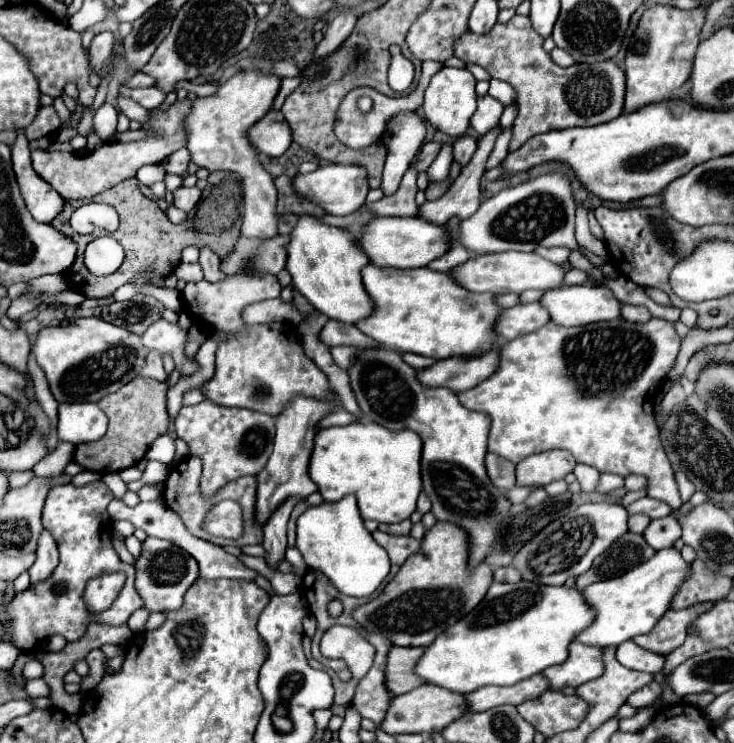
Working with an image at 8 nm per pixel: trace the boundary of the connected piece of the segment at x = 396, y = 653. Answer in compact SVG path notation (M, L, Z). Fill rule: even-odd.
M391 647L387 657L387 687L393 695L407 693L421 685L421 679L413 675L413 667L417 665L417 659L423 655L425 647Z

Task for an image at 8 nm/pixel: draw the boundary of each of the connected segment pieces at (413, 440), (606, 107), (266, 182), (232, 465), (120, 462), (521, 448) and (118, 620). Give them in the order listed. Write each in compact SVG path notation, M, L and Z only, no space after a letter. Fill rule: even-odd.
M349 423L315 433L309 477L325 501L335 503L353 493L363 519L399 523L411 517L421 491L421 437L409 429L387 431L375 423Z
M515 15L507 23L497 23L489 33L477 35L465 31L453 45L453 55L465 63L481 65L493 79L507 81L517 91L517 117L513 123L513 137L509 151L519 149L533 135L547 133L553 129L589 127L611 121L623 113L625 97L625 73L613 63L595 65L571 65L559 67L551 55L543 49L543 37L533 31L529 17Z
M259 67L249 71L237 71L209 97L197 97L193 109L185 119L187 127L187 149L191 161L207 171L231 171L239 175L243 183L243 237L269 239L277 235L277 189L273 177L263 169L259 151L251 145L247 131L253 123L261 121L263 115L273 107L275 95L281 89L281 77L275 73L263 73Z
M205 399L199 405L183 407L177 415L177 423L173 425L177 437L189 445L189 455L199 457L203 463L201 493L205 497L213 497L217 489L233 479L257 475L273 451L275 419L257 411L219 407Z
M137 377L121 387L117 393L105 395L99 401L99 407L109 417L109 429L99 441L77 445L73 461L79 463L83 469L95 473L117 473L137 465L135 461L141 461L145 457L147 447L167 431L169 415L165 409L165 395L167 385L147 377Z
M651 317L649 323L629 323L625 319L613 319L609 323L591 323L591 325L585 325L585 327L559 327L553 321L549 321L545 327L537 329L537 331L533 331L529 335L517 337L517 339L509 341L507 345L503 345L503 349L501 349L501 365L495 371L495 375L491 375L489 379L485 379L483 383L479 383L473 389L459 393L457 397L467 409L483 411L483 413L487 413L491 417L491 431L489 431L489 451L491 453L497 453L497 455L509 459L511 463L519 463L521 459L525 459L527 455L533 455L533 453L541 453L541 451L547 451L547 449L567 449L567 451L573 453L577 463L591 465L591 467L595 467L599 471L603 469L601 473L617 473L621 477L627 477L629 473L645 475L649 479L649 497L665 501L673 509L679 509L683 501L681 501L679 491L677 491L675 473L673 473L673 468L669 459L667 459L667 455L665 455L665 451L663 451L663 447L661 447L659 429L657 429L655 419L653 419L653 397L655 397L655 391L661 385L661 381L667 377L667 373L675 367L679 347L681 347L681 337L675 333L673 323L669 323L665 319L657 319L657 317Z
M93 481L83 487L73 485L57 485L49 489L45 509L43 509L43 527L49 529L59 545L61 563L53 571L53 575L41 583L29 585L23 593L15 593L13 601L7 605L9 617L9 635L13 645L19 651L31 653L35 651L49 635L71 637L67 643L73 643L85 635L89 623L105 623L105 625L123 625L131 617L133 611L143 607L141 597L135 591L135 567L121 563L111 545L111 519L107 515L107 505L111 503L113 493L105 487L103 481ZM105 573L125 573L123 591L119 591L117 601L103 613L89 613L83 601L83 591L89 579L101 577Z

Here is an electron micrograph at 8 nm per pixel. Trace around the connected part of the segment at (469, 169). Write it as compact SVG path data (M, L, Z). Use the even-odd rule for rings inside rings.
M499 129L489 131L479 139L479 147L467 167L461 169L461 175L453 181L449 191L437 199L437 201L427 201L421 205L421 217L429 219L431 223L447 223L451 217L461 217L467 219L477 211L481 205L481 191L479 191L479 181L481 175L485 173L485 161L493 149L493 143L499 135ZM451 215L451 217L445 217Z

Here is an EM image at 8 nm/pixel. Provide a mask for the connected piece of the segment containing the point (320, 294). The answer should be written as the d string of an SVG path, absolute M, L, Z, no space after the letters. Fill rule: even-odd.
M299 215L287 245L285 269L291 273L297 291L305 295L315 309L325 313L329 319L343 323L355 323L367 317L373 303L361 281L361 269L365 263L369 263L369 257L349 231L325 225L313 215Z

